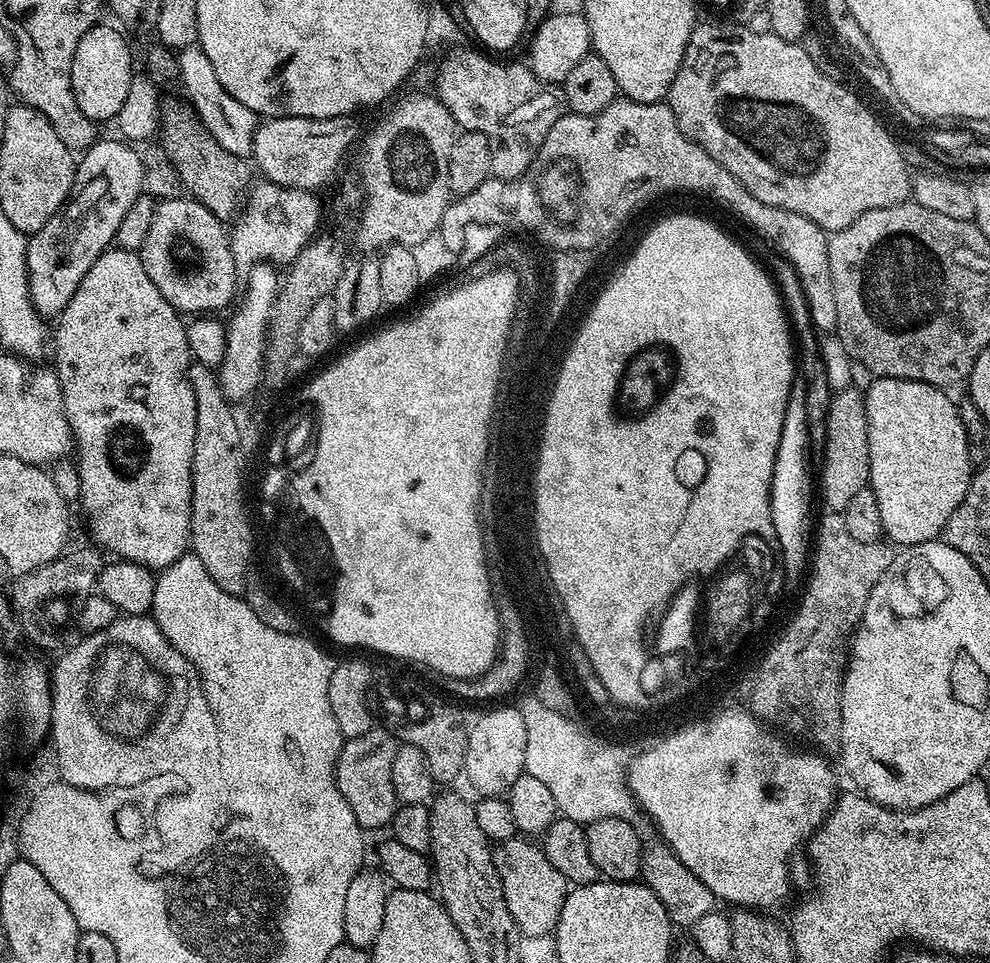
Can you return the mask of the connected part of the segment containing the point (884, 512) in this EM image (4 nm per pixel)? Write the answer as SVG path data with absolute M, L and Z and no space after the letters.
M878 376L871 382L869 388L863 389L866 434L870 434L868 487L874 490L874 498L878 498L884 536L896 546L930 542L943 533L950 514L954 514L962 498L966 498L974 471L957 401L952 401L945 389L917 380Z

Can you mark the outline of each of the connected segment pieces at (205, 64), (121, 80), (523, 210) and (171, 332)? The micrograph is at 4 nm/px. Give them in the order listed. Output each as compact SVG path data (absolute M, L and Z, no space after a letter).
M198 46L179 49L177 62L180 67L179 83L184 84L185 93L183 92L183 95L196 112L198 119L203 122L206 131L214 138L214 142L218 142L218 146L222 146L222 150L230 150L230 154L245 158L251 157L258 127L256 113L251 112L246 106L242 106L242 102L238 102L238 98L234 98L234 94L230 94L226 90L226 86L222 86L222 82L218 82L218 74L214 74L214 66L210 66L210 58L206 58L206 54Z
M97 22L93 28L86 30L86 34L82 34L78 50L74 50L74 62L70 70L70 82L78 110L82 110L86 118L97 122L115 121L119 117L126 94L130 94L130 82L134 75L132 48L127 38L118 29L104 23Z
M618 98L610 106L606 106L606 110L593 116L562 115L558 122L554 122L554 126L550 126L540 152L527 172L530 173L530 182L526 182L525 176L518 180L489 178L476 190L471 190L465 196L456 196L449 203L448 209L442 214L438 229L438 236L444 239L449 253L454 253L462 243L462 234L473 226L509 228L525 225L536 229L544 239L552 241L552 244L593 244L593 241L608 233L641 197L665 188L700 189L729 203L733 217L740 219L746 227L753 228L766 243L777 248L775 251L784 256L797 272L808 300L809 314L812 316L815 331L820 334L835 333L838 306L834 306L834 282L830 282L829 233L810 222L810 218L802 218L802 214L778 210L778 206L766 206L766 202L758 202L758 198L754 198L754 194L750 194L750 190L746 190L746 186L742 186L742 182L738 182L738 178L734 178L734 174L730 174L726 166L714 162L714 158L710 158L710 154L706 154L702 146L682 134L667 103L643 104L627 98Z
M119 246L109 247L107 252L100 255L86 270L86 278L74 290L74 298L60 311L56 328L56 364L54 371L60 389L62 390L62 402L66 410L66 418L70 422L72 439L74 441L74 467L80 479L80 495L78 504L84 507L88 515L88 532L92 535L91 543L97 549L105 553L113 552L113 557L129 564L140 564L151 568L154 572L169 568L178 558L182 558L190 548L192 538L192 463L194 462L194 430L196 429L196 403L194 402L194 390L188 381L188 366L190 353L188 350L188 339L186 338L186 324L181 313L173 308L166 298L150 282L150 274L142 266L139 255L128 252Z

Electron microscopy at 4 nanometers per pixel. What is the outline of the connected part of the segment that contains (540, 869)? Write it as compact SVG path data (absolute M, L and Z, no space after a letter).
M513 838L497 843L494 848L498 877L501 878L502 890L505 892L506 906L513 915L514 922L520 929L521 937L552 936L558 926L558 918L562 918L562 906L570 891L568 880L554 866L550 866L550 858L546 858L543 847L528 838Z

